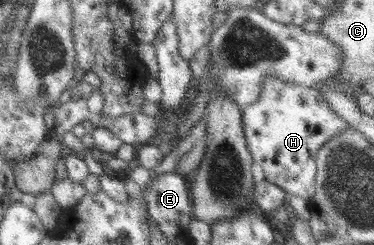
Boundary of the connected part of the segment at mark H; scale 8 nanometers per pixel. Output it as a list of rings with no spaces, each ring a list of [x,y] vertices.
[[[269,74],[261,88],[260,98],[242,110],[245,142],[248,142],[253,162],[260,164],[264,178],[289,195],[310,202],[315,193],[317,152],[349,124],[336,114],[315,86],[292,84],[275,74]]]

